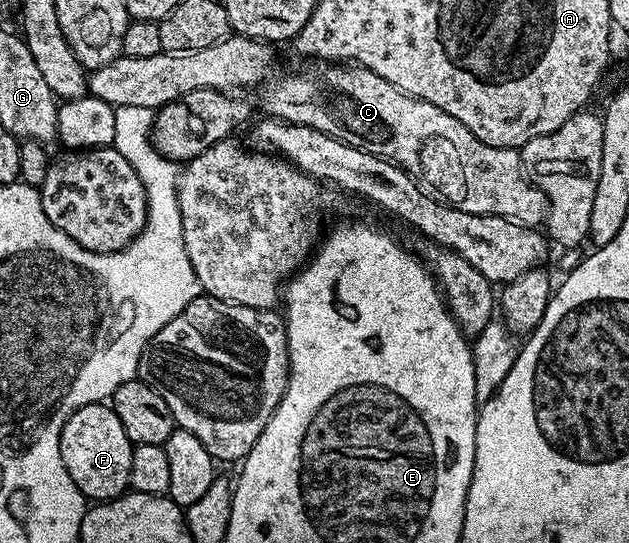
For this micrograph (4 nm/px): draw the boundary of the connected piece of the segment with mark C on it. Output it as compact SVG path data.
M356 64L314 66L317 66L314 70L301 70L298 74L285 74L282 78L270 80L261 98L261 106L268 117L327 132L327 136L335 136L335 140L343 140L363 152L386 158L388 162L403 167L415 180L415 184L427 192L427 196L445 206L459 208L459 212L499 216L534 228L544 223L549 205L541 189L526 178L521 155L516 149L483 144L483 140L459 124L455 116L447 116L443 108L435 108L435 104L427 104L422 98L395 88L395 84L383 80L383 76L375 76L375 72L367 68Z

